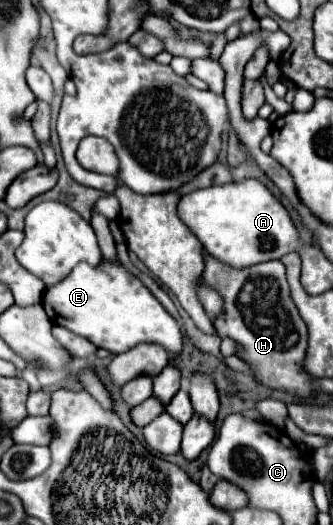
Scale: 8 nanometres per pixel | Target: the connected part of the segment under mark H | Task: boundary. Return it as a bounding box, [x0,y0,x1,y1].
[204,251,316,397]

